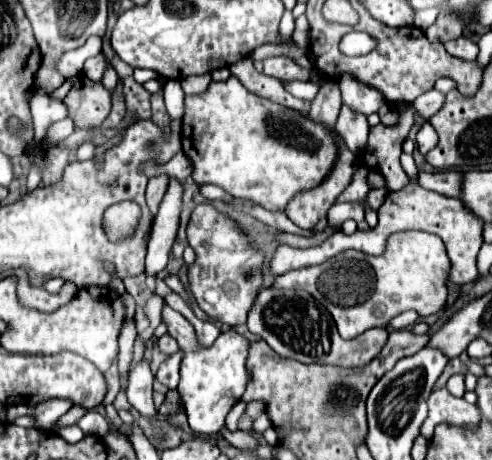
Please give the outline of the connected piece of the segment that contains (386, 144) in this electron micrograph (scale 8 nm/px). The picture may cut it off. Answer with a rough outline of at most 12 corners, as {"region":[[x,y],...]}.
{"region":[[415,108],[397,126],[373,126],[359,150],[361,166],[378,170],[390,192],[411,182],[399,164]]}

